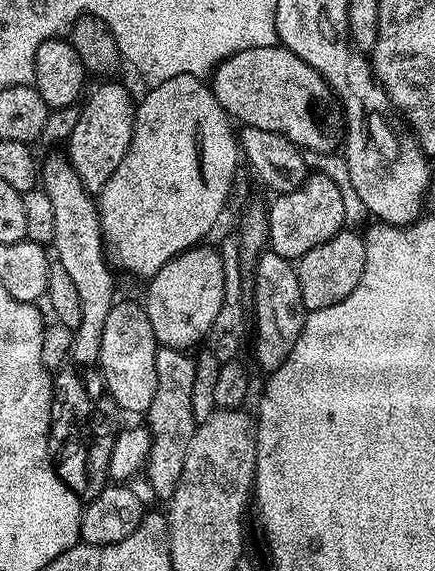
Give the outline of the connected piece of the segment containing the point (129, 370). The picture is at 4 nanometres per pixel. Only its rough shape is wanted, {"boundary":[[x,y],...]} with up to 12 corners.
{"boundary":[[117,301],[98,368],[116,406],[144,414],[159,348],[146,308]]}

